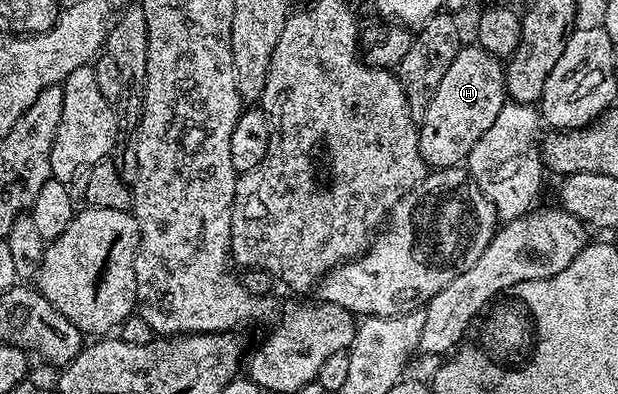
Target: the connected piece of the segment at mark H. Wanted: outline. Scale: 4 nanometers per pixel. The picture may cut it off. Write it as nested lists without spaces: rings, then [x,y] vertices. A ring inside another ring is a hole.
[[[462,46],[459,54],[455,54],[455,62],[443,74],[443,82],[439,82],[427,114],[419,121],[419,154],[433,170],[464,165],[475,142],[491,130],[495,118],[499,118],[499,110],[507,103],[502,61],[479,46],[472,47]]]

